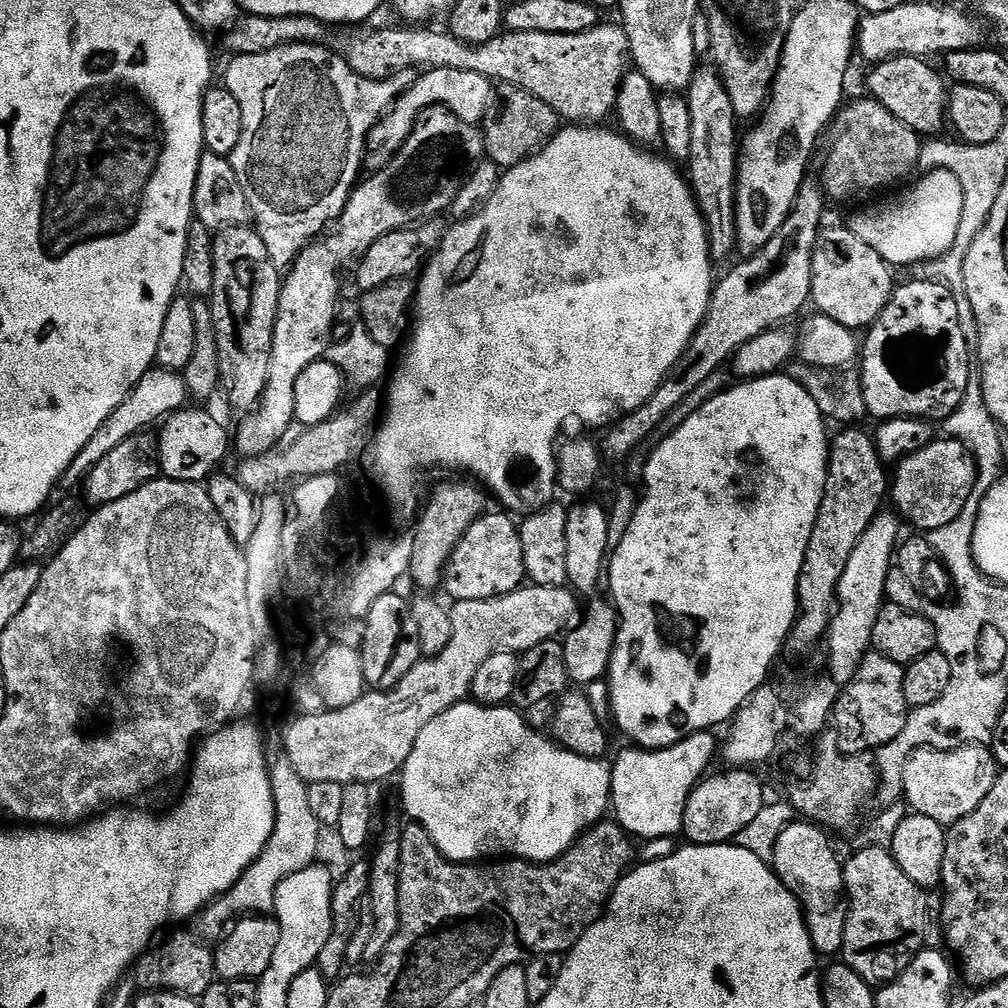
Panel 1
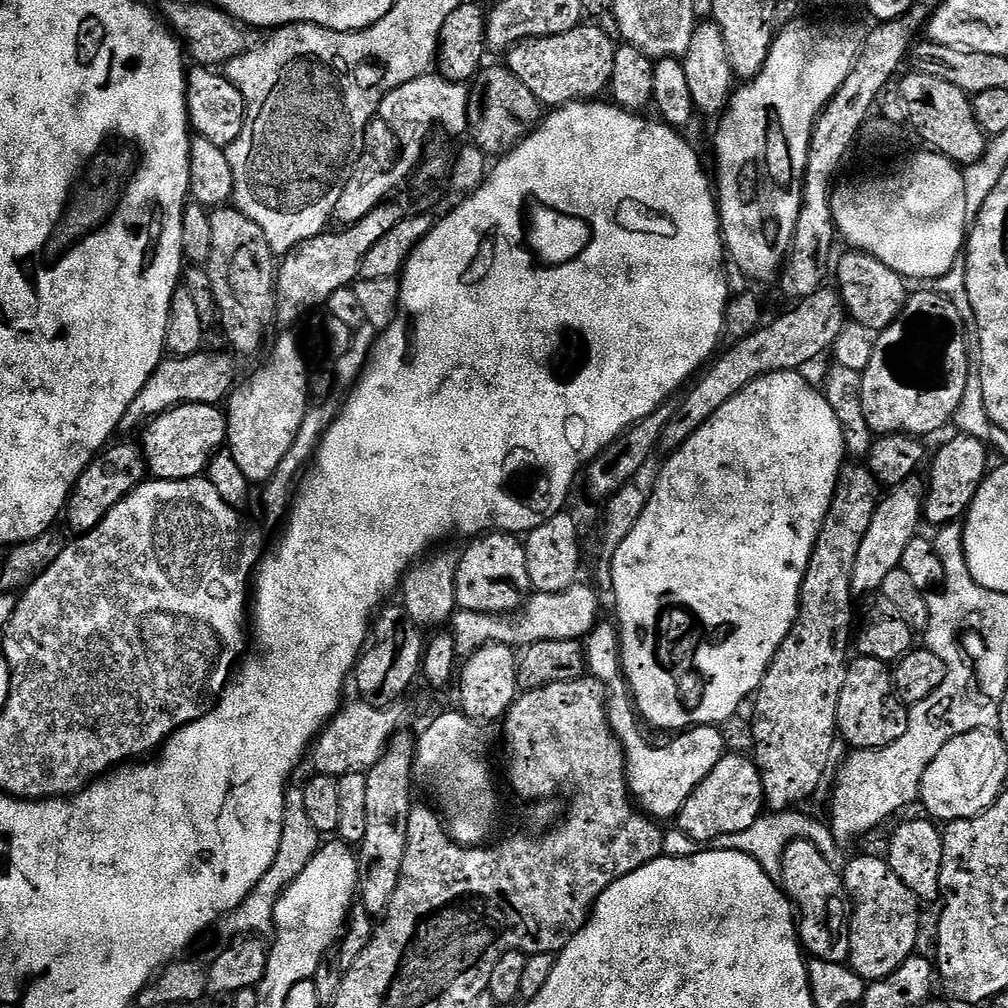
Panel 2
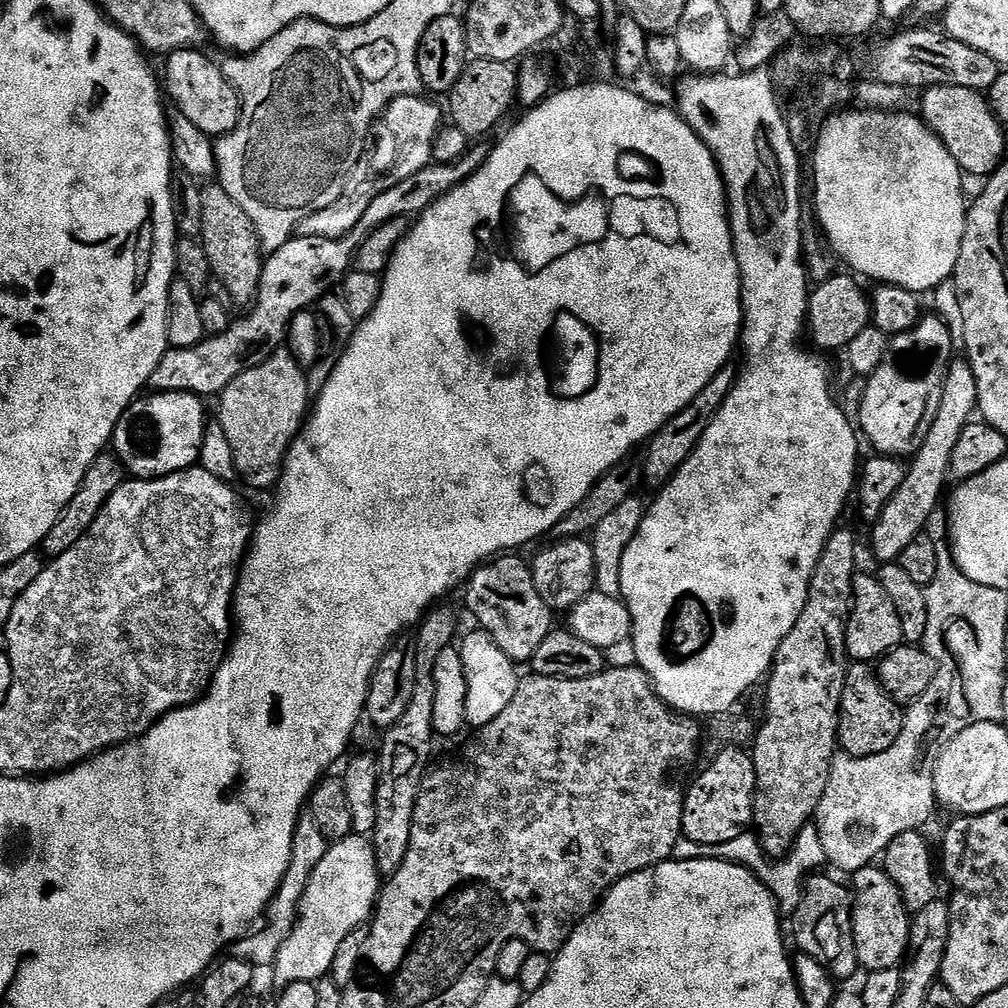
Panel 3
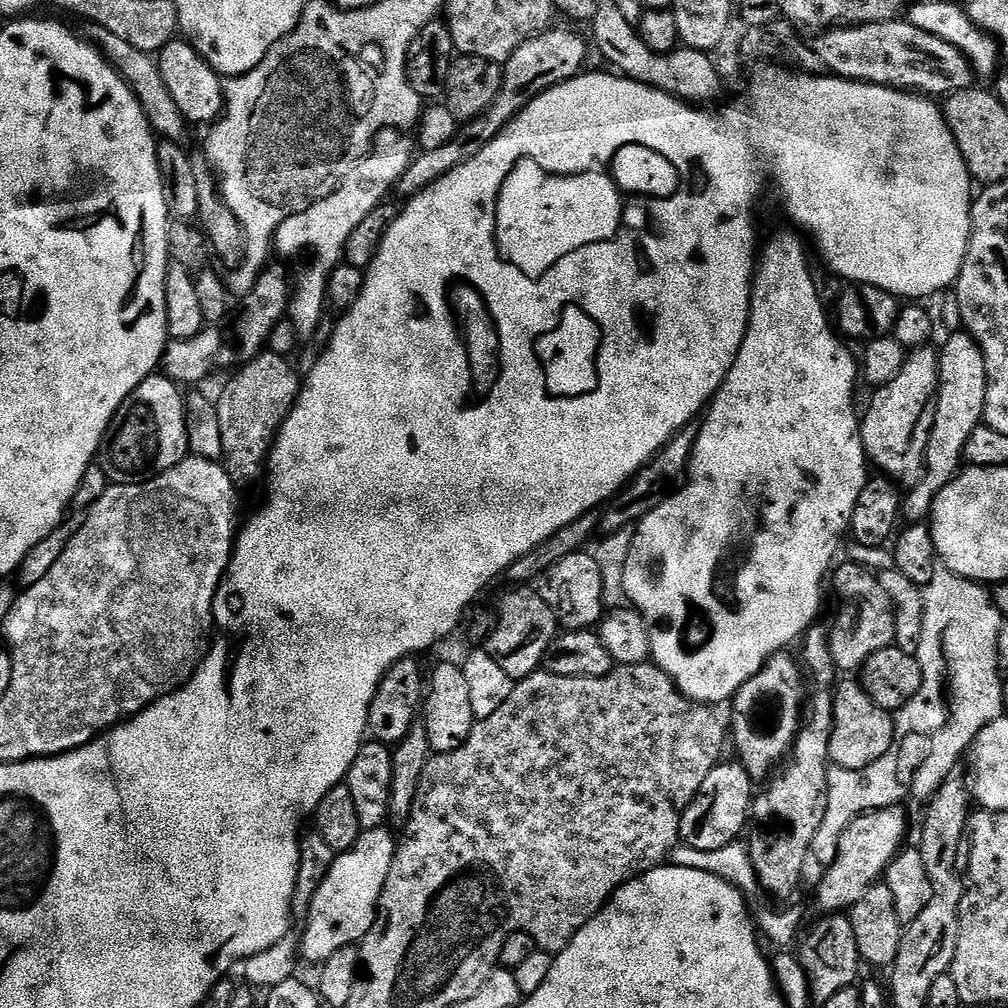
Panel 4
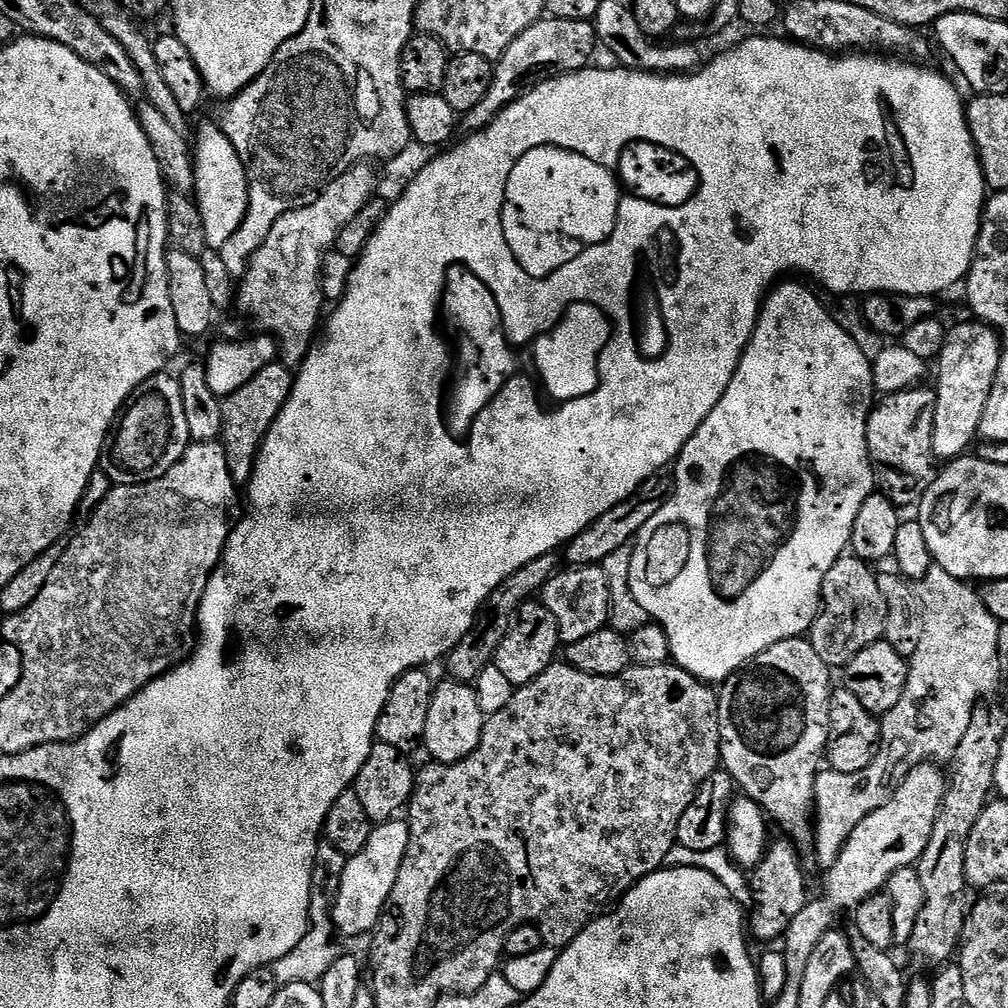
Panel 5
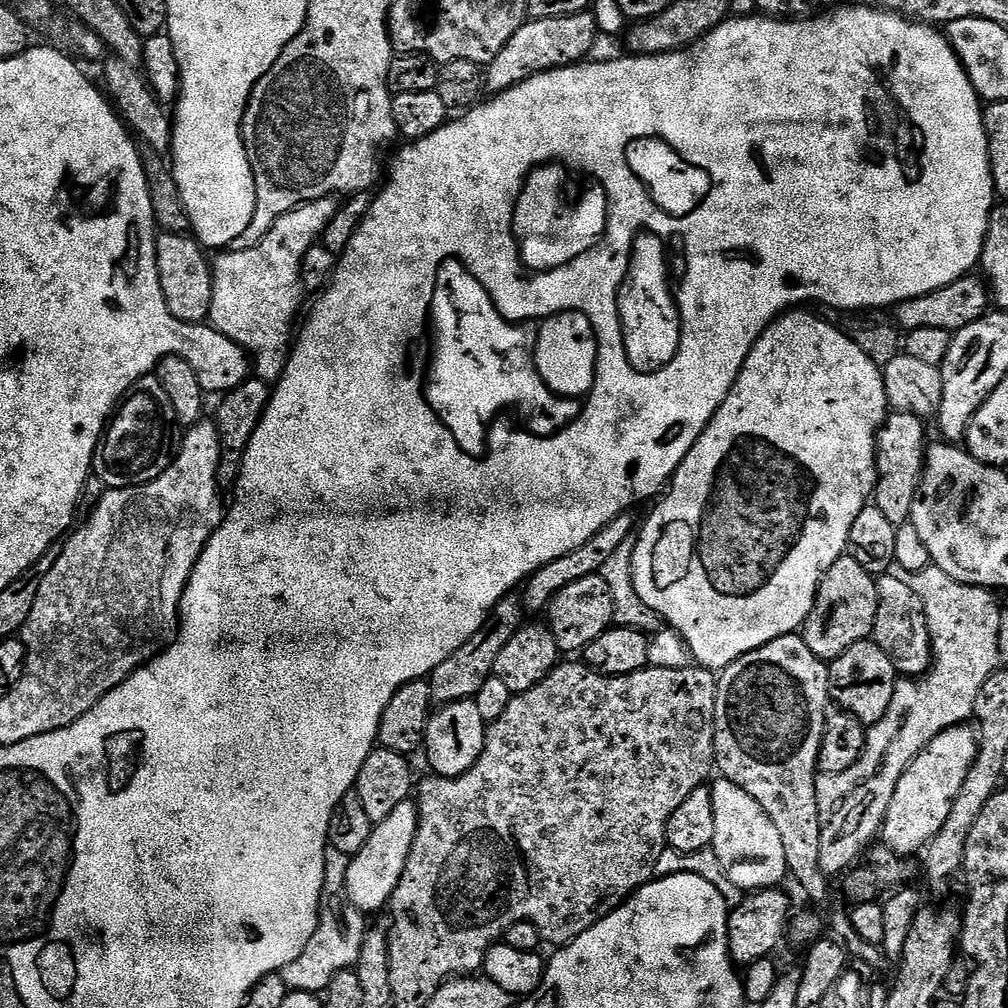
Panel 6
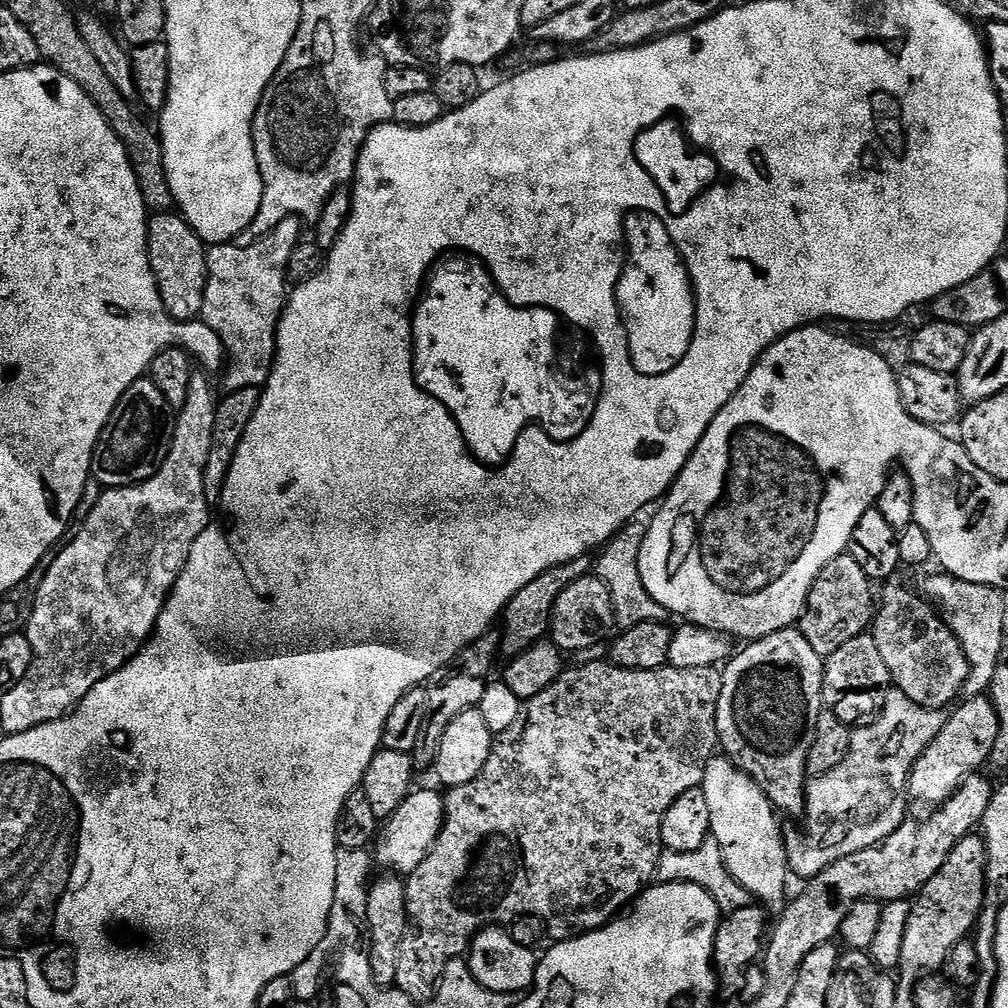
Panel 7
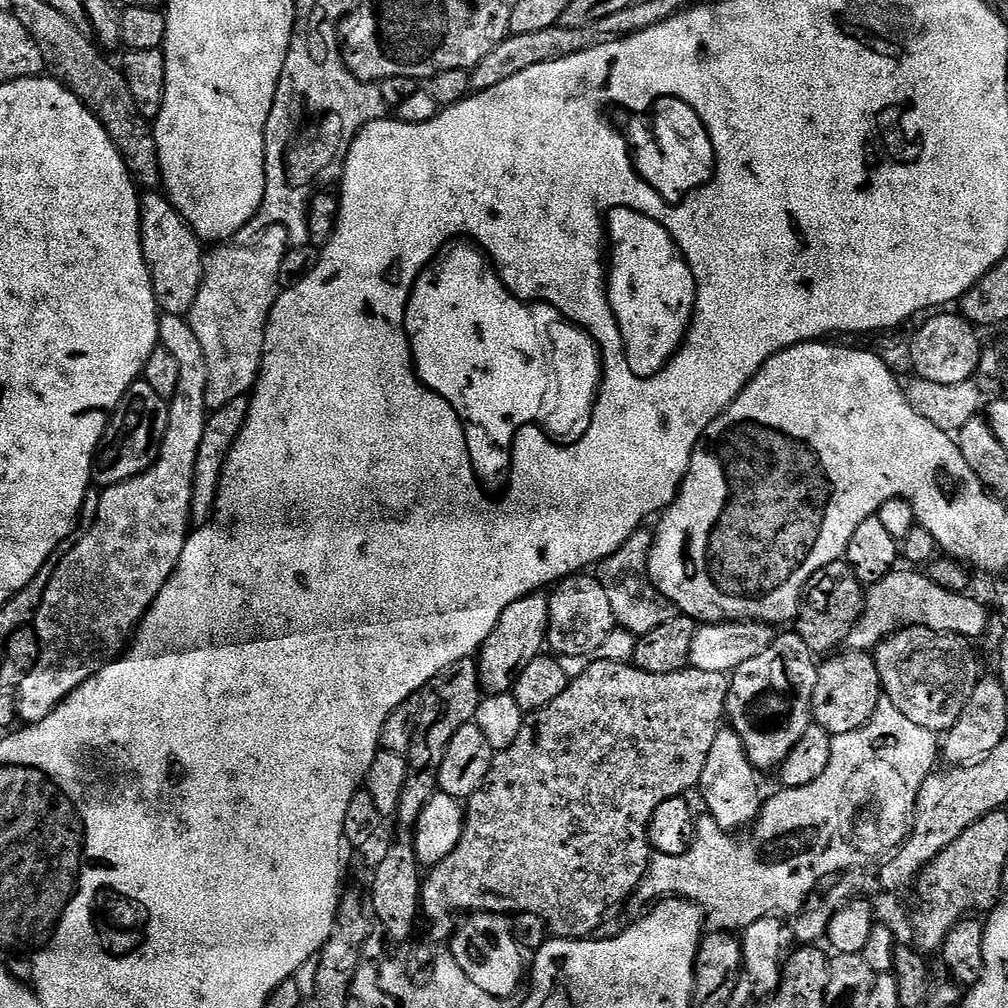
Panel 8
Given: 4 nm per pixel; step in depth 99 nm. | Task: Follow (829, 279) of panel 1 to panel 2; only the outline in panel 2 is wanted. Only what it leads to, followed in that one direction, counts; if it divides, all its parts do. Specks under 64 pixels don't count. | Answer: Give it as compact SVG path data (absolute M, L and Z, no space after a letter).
M848 250L848 253L836 264L836 280L847 315L855 323L866 326L874 334L883 332L900 319L910 295L905 277L890 270L886 262L878 262L878 258L865 252Z

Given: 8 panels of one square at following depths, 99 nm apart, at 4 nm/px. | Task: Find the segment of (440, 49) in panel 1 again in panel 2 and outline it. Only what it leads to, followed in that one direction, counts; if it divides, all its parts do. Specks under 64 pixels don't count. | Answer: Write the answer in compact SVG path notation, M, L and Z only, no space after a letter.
M592 22L581 23L579 28L570 30L566 34L554 34L553 36L543 36L533 40L523 40L520 44L515 44L513 48L508 49L506 53L506 66L530 89L530 94L540 100L541 105L555 110L566 104L577 102L592 102L597 99L596 96L601 91L607 89L610 82L610 74L614 74L614 54L617 45L612 44L612 40L600 28L588 24Z

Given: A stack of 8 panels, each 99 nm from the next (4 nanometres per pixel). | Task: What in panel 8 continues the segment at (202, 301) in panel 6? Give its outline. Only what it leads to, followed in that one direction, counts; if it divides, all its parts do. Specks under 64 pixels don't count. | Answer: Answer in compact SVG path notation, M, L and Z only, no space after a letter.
M148 190L141 195L140 241L161 313L187 317L202 286L206 248L163 191Z

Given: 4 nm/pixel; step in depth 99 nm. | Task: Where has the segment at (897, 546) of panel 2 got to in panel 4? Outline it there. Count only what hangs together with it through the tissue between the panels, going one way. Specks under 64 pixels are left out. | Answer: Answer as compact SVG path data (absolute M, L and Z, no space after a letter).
M959 330L939 349L940 358L940 392L936 395L936 413L934 426L930 430L930 442L924 455L925 472L919 480L907 489L902 500L902 516L908 522L920 522L932 511L932 503L936 496L961 471L964 460L964 447L974 434L976 427L984 419L984 403L986 402L986 362L980 345Z

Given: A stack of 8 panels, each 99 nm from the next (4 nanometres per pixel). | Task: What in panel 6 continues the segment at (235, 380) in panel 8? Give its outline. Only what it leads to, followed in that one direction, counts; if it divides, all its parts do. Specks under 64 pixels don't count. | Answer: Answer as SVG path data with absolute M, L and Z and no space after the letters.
M331 196L299 204L293 212L282 214L282 218L278 218L271 230L250 250L224 250L213 261L208 315L211 327L244 348L250 357L255 379L263 380L269 386L275 385L286 370L294 333L301 319L300 307L306 299L302 260L306 258L306 250L323 237L324 228L330 218L334 218L337 207L337 201Z

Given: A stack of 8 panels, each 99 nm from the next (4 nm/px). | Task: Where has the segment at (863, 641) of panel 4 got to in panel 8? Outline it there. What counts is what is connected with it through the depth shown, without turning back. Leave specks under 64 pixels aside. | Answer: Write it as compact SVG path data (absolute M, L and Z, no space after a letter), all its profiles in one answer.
M843 559L822 566L808 579L800 601L800 610L794 628L805 640L806 646L815 654L832 654L847 641L850 630L864 613L865 585L854 574L854 570Z

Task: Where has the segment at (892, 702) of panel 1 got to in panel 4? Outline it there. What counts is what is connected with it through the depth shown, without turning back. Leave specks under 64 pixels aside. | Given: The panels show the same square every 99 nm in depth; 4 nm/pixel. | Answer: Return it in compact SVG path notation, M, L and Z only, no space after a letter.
M859 679L842 680L835 685L832 697L832 733L828 743L828 758L835 767L858 771L886 754L894 742L896 722L893 713L878 706L878 702L866 694Z

